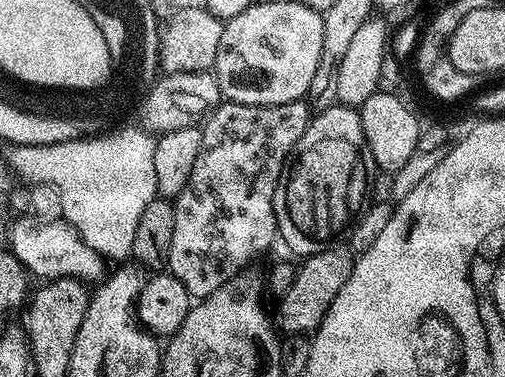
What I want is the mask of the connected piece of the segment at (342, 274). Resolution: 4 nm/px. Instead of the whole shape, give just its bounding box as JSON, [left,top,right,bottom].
[276,246,355,334]

